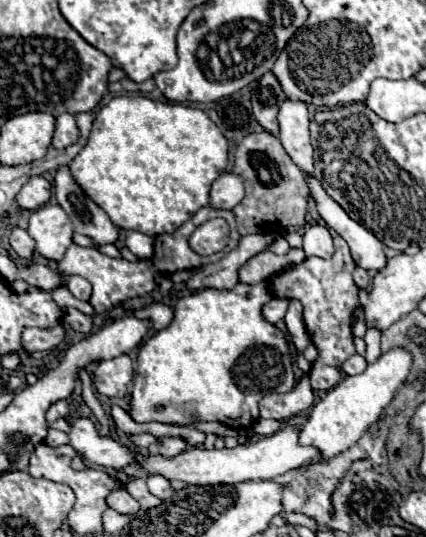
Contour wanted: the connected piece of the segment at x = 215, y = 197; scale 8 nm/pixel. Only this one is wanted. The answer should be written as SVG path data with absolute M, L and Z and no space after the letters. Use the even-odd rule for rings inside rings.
M236 172L220 174L210 190L210 206L232 210L244 198L244 180Z

